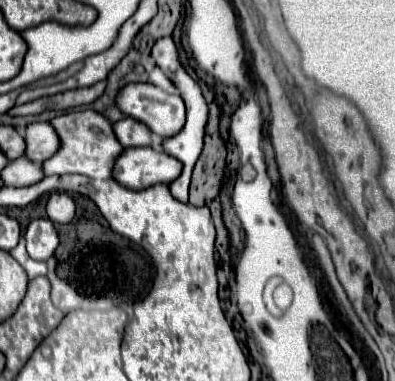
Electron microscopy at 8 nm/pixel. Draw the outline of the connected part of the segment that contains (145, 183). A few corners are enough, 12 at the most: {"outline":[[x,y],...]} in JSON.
{"outline":[[122,150],[112,176],[132,190],[170,184],[182,164],[162,150]]}

